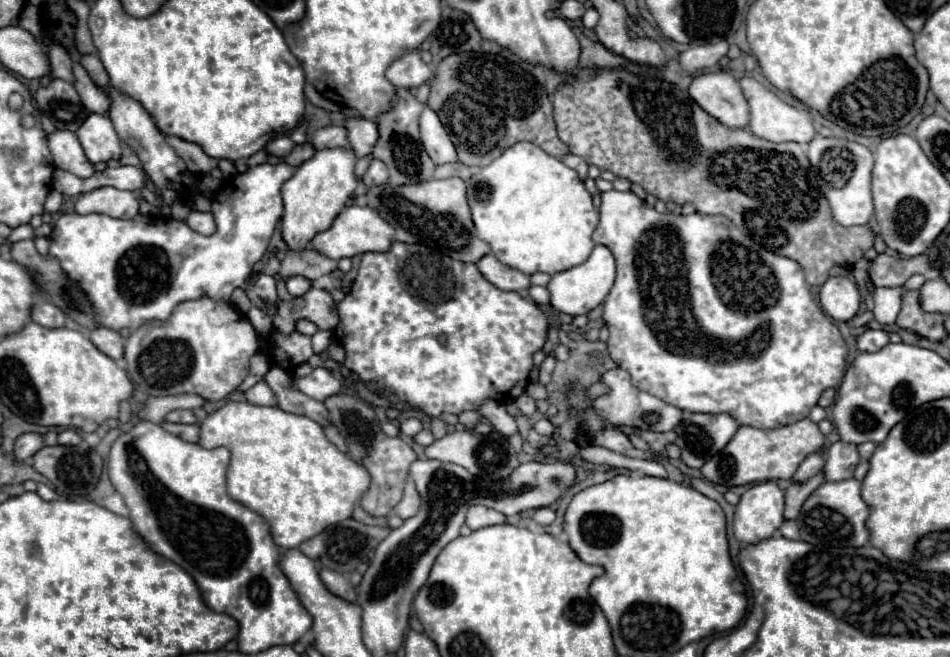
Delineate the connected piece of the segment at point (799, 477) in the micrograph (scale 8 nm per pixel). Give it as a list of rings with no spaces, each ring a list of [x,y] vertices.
[[[810,454],[810,456],[806,456],[806,460],[798,466],[798,470],[796,470],[796,474],[792,476],[792,480],[796,480],[796,482],[802,482],[802,480],[808,480],[810,476],[814,476],[814,474],[818,474],[822,468],[824,468],[824,456],[822,454]]]

